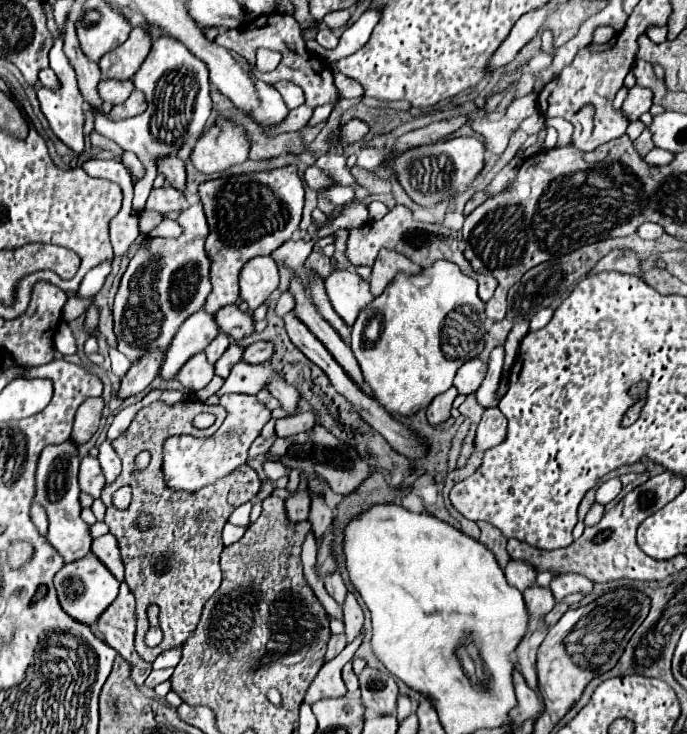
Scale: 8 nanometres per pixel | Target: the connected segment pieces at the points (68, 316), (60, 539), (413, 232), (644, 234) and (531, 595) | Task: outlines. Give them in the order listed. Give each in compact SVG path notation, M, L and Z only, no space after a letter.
M70 295L68 303L66 303L66 307L64 307L64 319L66 319L66 321L76 319L88 305L90 305L90 299L80 299L80 297L76 297L76 295Z
M66 439L64 443L58 445L46 445L44 451L40 453L38 459L38 469L36 469L36 501L46 509L48 515L48 543L64 557L66 563L80 559L90 553L92 545L92 535L90 527L80 519L80 487L78 487L78 465L80 465L80 455L78 455L78 445L72 439Z
M396 205L394 209L390 209L388 215L384 215L380 221L370 221L370 223L358 227L358 229L350 229L348 245L346 245L346 257L352 265L374 265L380 249L396 249L398 253L402 253L408 259L412 259L414 263L418 263L422 269L432 267L432 263L436 263L440 259L448 259L448 261L456 263L464 275L474 277L480 283L480 299L484 303L488 303L490 297L494 295L496 279L490 277L490 275L480 275L470 267L464 253L460 253L458 233L452 231L452 229L446 229L442 225L436 225L436 223L426 225L426 223L414 221L410 209L406 209L404 205Z
M644 223L642 227L638 227L638 235L642 239L658 239L664 233L664 227L658 223Z
M532 585L526 589L524 595L524 601L526 601L526 609L528 609L528 615L530 619L534 617L544 617L546 613L552 611L554 607L554 595L550 589L544 589L544 587L538 587L538 585Z

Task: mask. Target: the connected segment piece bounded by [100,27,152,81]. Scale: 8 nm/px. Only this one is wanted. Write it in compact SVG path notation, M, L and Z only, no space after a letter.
M134 27L126 43L108 51L100 59L102 75L106 79L118 79L118 81L132 79L134 73L144 63L146 55L150 53L150 47L152 47L152 41L146 35L146 31L142 31L140 27Z

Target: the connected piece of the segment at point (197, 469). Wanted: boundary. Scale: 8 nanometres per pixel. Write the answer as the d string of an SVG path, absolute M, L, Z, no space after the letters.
M232 393L222 395L220 405L228 411L224 423L212 437L192 437L192 435L172 435L164 441L164 463L162 473L166 487L176 491L200 491L202 487L228 477L248 459L248 449L252 441L260 435L262 427L270 421L270 409L266 409L254 395Z

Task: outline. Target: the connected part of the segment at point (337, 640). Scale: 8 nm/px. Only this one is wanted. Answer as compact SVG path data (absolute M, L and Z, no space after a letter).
M344 634L331 635L331 638L327 645L325 654L325 662L330 661L336 657L346 647L347 641Z

